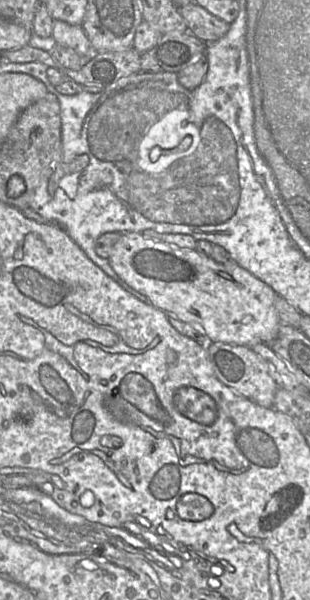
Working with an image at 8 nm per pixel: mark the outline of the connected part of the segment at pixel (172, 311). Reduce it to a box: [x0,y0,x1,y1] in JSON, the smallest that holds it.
[107,232,282,348]

